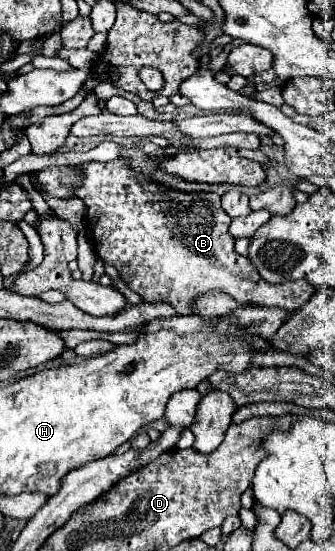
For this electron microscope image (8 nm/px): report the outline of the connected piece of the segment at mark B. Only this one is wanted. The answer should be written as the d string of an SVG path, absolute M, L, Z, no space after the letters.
M117 158L117 160L111 160L111 162L87 162L83 166L83 174L85 174L85 180L83 184L75 190L75 194L85 202L87 206L87 228L91 230L93 238L95 238L95 252L97 256L105 262L105 264L111 264L117 268L121 280L133 290L137 292L145 302L167 302L171 304L179 314L191 314L191 302L193 298L197 298L199 294L205 294L207 290L221 290L221 292L227 292L231 294L235 300L239 302L253 302L257 306L279 306L279 308L285 308L285 310L299 310L315 292L315 288L305 282L305 280L295 280L295 282L283 282L283 284L269 284L261 278L261 274L255 270L255 266L251 266L249 258L241 256L235 252L235 240L231 238L229 234L229 224L231 224L231 218L225 214L225 210L221 208L221 198L217 194L187 194L187 192L175 192L175 190L165 190L157 184L153 184L151 180L147 180L145 176L133 172L127 164L125 164L125 158Z

